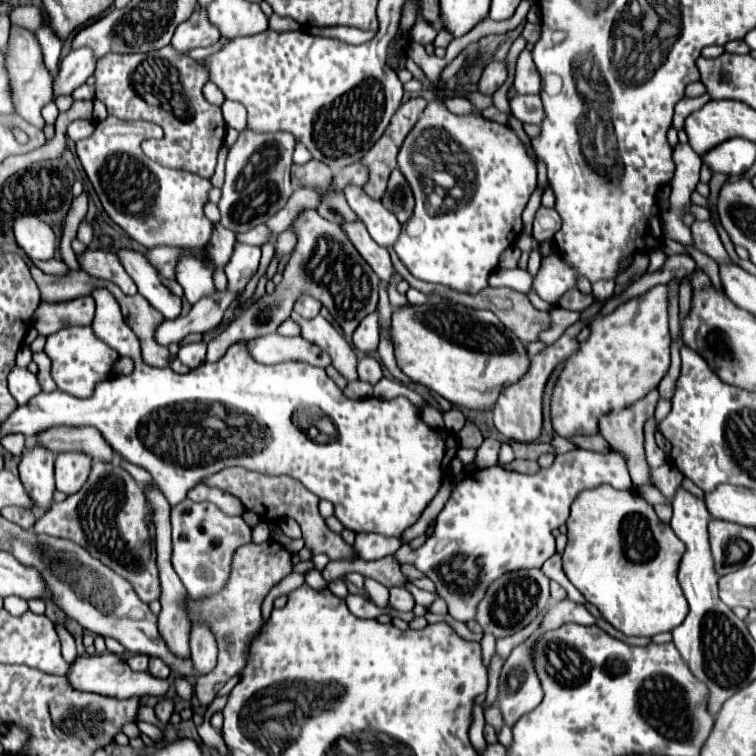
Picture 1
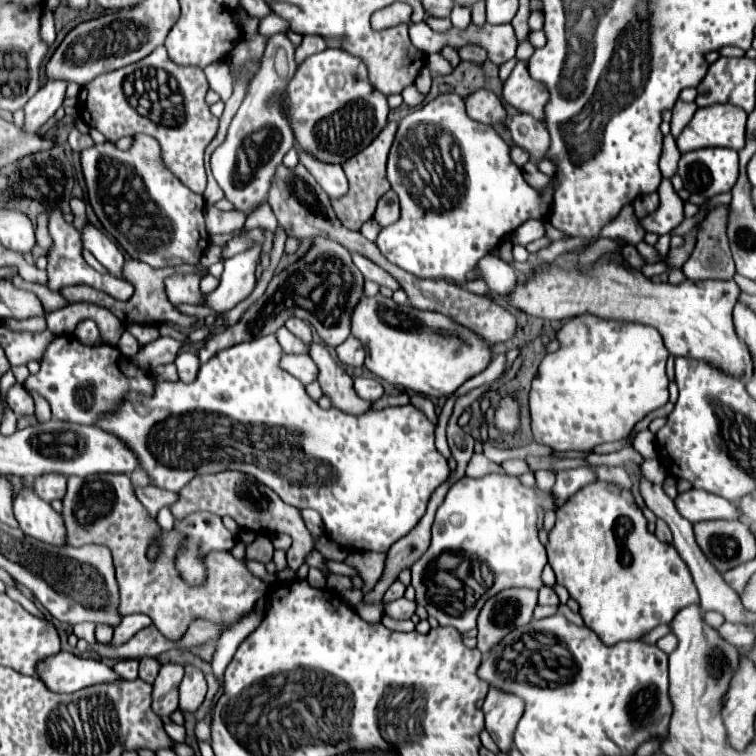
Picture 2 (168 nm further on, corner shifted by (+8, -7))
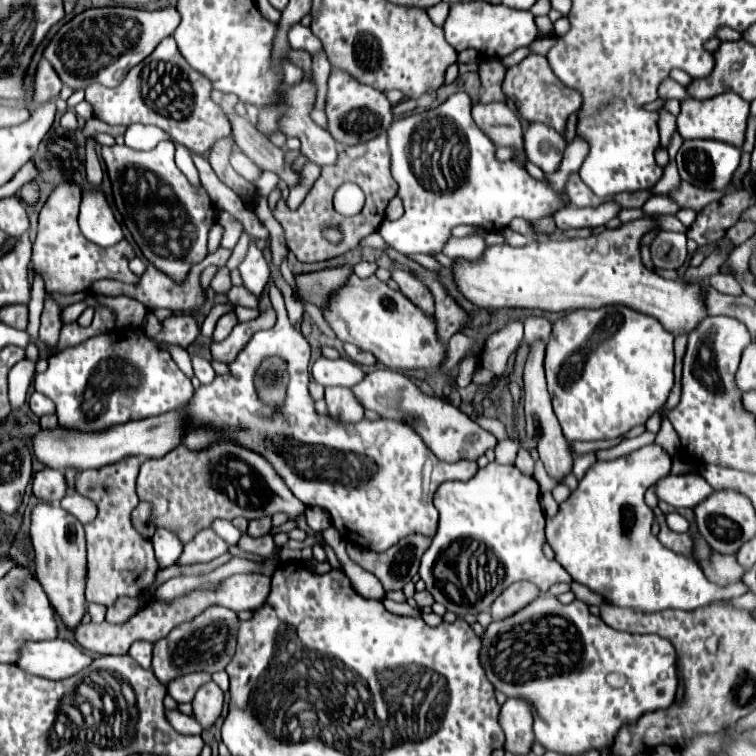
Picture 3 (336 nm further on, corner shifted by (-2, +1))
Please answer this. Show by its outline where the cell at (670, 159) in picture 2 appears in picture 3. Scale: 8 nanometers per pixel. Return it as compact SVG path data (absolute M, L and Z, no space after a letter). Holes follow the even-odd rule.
M660 109L660 137L662 137L662 147L668 149L672 143L672 135L676 133L676 117L670 115L666 109Z

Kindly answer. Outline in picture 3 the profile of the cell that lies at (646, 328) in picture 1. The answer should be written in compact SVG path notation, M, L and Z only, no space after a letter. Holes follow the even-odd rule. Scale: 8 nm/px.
M622 305L576 309L552 325L544 367L548 393L564 437L568 441L616 439L636 425L644 425L666 403L674 387L674 337L654 317Z

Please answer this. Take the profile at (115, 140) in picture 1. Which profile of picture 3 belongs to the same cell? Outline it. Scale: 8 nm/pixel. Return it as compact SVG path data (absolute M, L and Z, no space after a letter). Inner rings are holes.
M160 141L154 149L150 151L136 151L126 145L112 145L112 147L102 147L102 159L108 169L108 177L112 183L112 197L114 205L120 211L128 231L132 233L136 245L144 253L144 257L156 265L162 273L170 275L176 281L184 281L186 273L190 267L198 261L202 261L208 255L208 233L210 225L208 221L216 215L214 205L204 191L204 187L194 187L186 175L176 167L174 163L174 143L172 141Z

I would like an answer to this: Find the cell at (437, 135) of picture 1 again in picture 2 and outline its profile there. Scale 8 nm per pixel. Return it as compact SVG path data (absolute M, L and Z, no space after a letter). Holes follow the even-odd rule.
M442 93L422 109L408 113L400 123L388 155L388 181L400 199L400 219L384 227L376 245L388 261L422 279L450 279L464 283L466 273L474 269L488 249L498 247L510 231L516 231L528 219L544 219L552 211L552 183L540 193L530 187L522 171L510 161L508 145L494 127L476 123L466 115L464 99L456 93Z

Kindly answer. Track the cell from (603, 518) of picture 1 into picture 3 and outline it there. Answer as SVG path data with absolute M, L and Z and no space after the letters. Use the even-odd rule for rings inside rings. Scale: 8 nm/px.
M646 445L614 461L596 461L586 471L578 489L564 503L560 503L560 511L546 523L546 539L556 553L556 561L570 573L576 583L586 585L590 591L594 591L614 607L624 607L640 613L656 613L664 609L694 611L712 601L724 601L748 591L744 583L738 583L738 587L720 587L708 581L696 561L692 561L688 555L666 549L660 539L652 535L650 527L654 521L654 513L646 505L644 493L652 483L670 475L670 465L670 457L658 445Z

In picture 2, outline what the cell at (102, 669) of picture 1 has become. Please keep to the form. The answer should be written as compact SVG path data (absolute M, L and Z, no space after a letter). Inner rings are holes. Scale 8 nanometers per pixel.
M60 651L38 661L38 679L54 693L74 693L78 689L116 681L118 675L100 659L78 657L68 651Z

